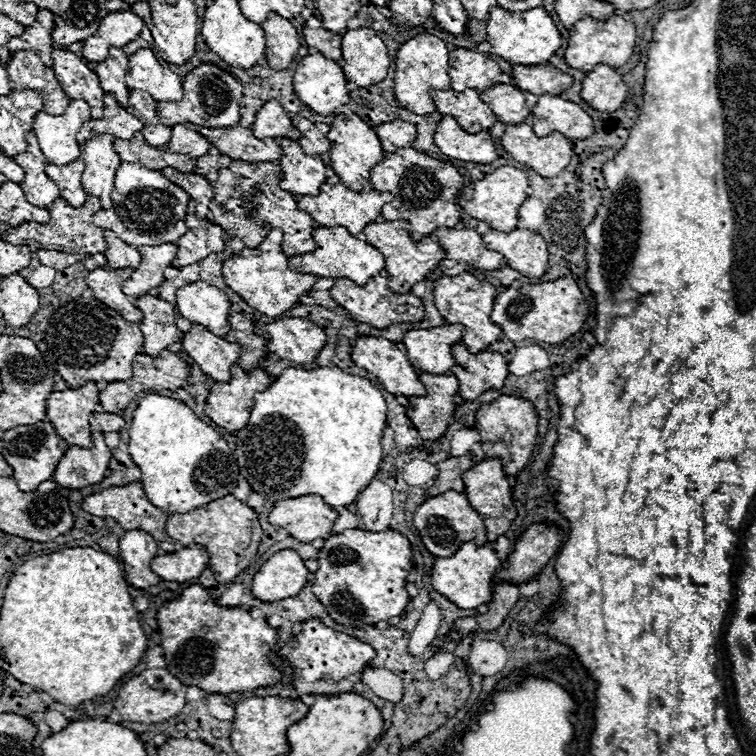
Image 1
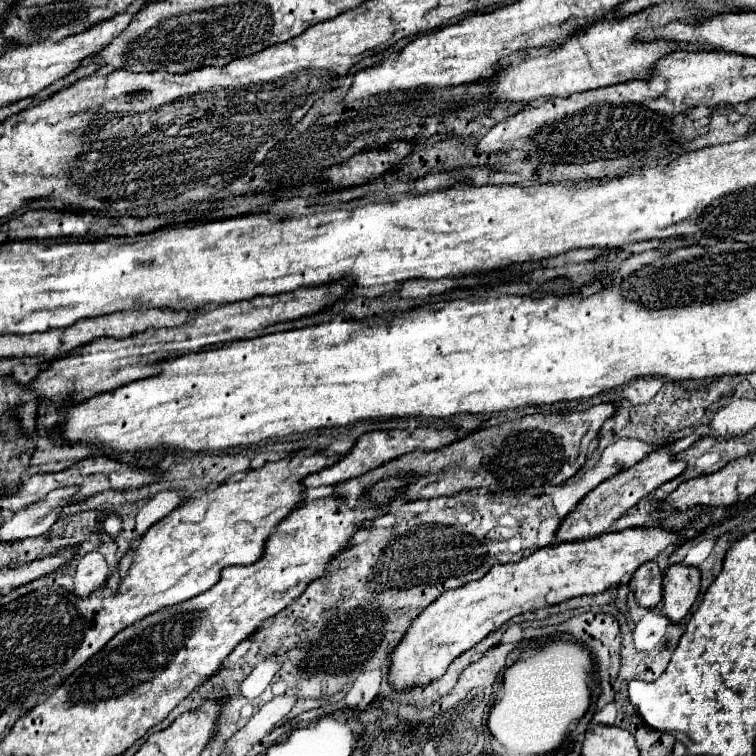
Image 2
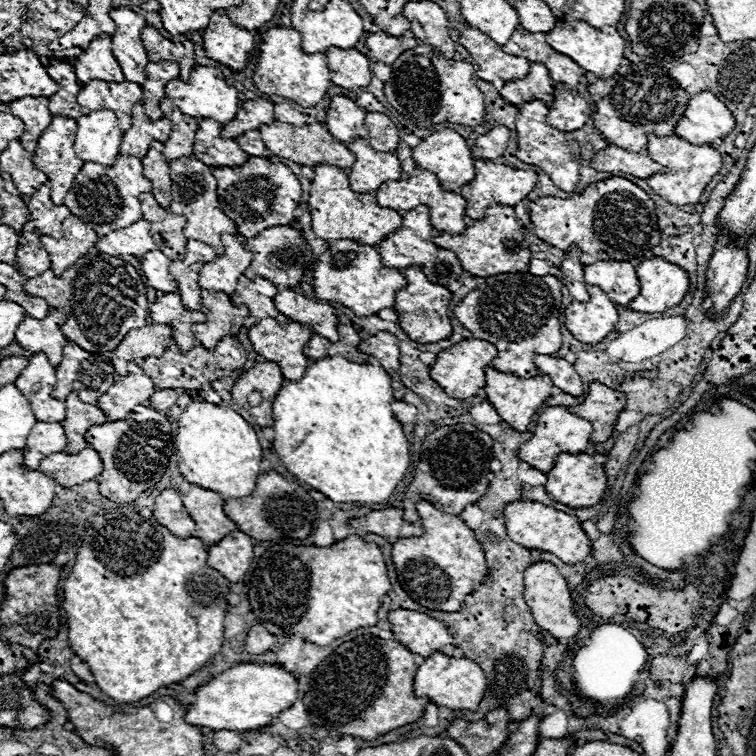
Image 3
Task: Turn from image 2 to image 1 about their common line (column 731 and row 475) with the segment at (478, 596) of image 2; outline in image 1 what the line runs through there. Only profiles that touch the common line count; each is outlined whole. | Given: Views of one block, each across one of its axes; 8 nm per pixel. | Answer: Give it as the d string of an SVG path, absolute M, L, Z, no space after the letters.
M500 396L492 404L484 404L476 412L476 430L480 432L482 450L488 458L500 458L504 472L508 476L516 476L530 460L538 436L538 416L528 400Z

